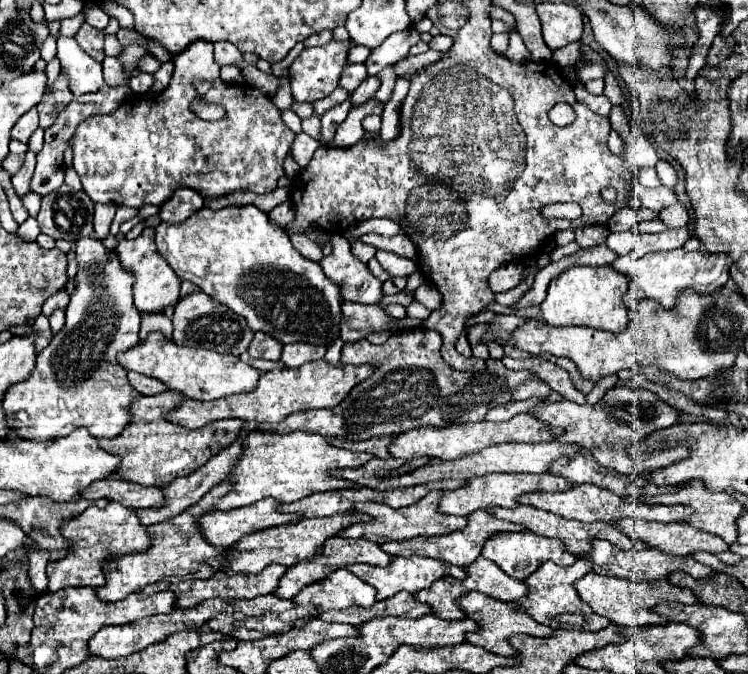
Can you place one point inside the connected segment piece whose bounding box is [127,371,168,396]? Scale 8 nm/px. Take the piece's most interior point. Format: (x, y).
(149, 386)

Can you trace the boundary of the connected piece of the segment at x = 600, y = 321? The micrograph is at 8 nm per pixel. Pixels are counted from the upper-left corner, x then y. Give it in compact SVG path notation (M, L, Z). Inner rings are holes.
M576 265L566 271L562 271L558 277L554 277L548 285L548 295L544 303L540 305L542 319L548 325L560 327L560 325L584 325L592 329L602 329L610 333L620 333L624 327L628 327L628 307L624 303L624 295L628 293L630 279L616 271L612 265L604 267L588 267L588 265Z

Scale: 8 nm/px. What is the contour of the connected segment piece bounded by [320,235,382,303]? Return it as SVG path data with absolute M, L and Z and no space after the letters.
M344 235L332 237L332 255L320 261L324 273L332 283L340 287L340 295L354 303L378 303L382 297L382 283L378 281L366 263L360 263L350 253L350 241Z

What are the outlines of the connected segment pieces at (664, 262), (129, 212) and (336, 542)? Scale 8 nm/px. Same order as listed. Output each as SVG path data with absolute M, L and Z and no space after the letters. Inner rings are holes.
M684 249L664 251L664 253L650 253L640 259L640 269L636 275L636 287L644 293L646 299L654 299L664 309L674 305L674 299L682 289L696 289L698 293L712 293L720 289L730 279L730 257L724 253L708 253L708 251L692 251L686 253Z
M118 207L116 217L114 217L114 221L112 221L112 227L110 227L110 233L112 233L112 235L118 235L120 225L122 225L124 221L128 221L128 219L136 217L136 215L138 215L138 209L130 209L130 207Z
M330 537L322 547L320 551L314 555L314 559L310 561L300 561L292 567L286 569L284 577L280 579L278 587L276 587L276 595L282 597L282 599L292 599L302 587L306 587L308 583L316 583L324 577L330 575L330 571L336 571L340 567L346 567L350 563L366 563L366 565L378 565L378 567L386 567L390 563L390 555L380 551L380 545L372 543L372 541L366 541L366 539L342 539L342 537Z

